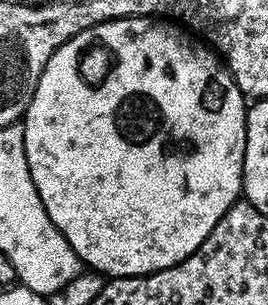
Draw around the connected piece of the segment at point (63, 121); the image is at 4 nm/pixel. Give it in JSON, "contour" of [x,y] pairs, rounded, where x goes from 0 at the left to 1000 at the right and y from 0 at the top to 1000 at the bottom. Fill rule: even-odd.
{"contour":[[[582,56],[410,62],[261,121],[261,134],[220,154],[187,187],[187,200],[172,200],[172,226],[82,393],[112,580],[142,620],[142,646],[157,646],[157,672],[187,725],[201,725],[246,790],[261,790],[276,830],[291,830],[302,856],[347,892],[388,908],[571,902],[582,889],[705,849],[743,823],[754,790],[769,790],[799,738],[813,738],[821,715],[899,649],[922,407],[918,315],[888,292],[817,177],[653,72],[601,69]]]}

